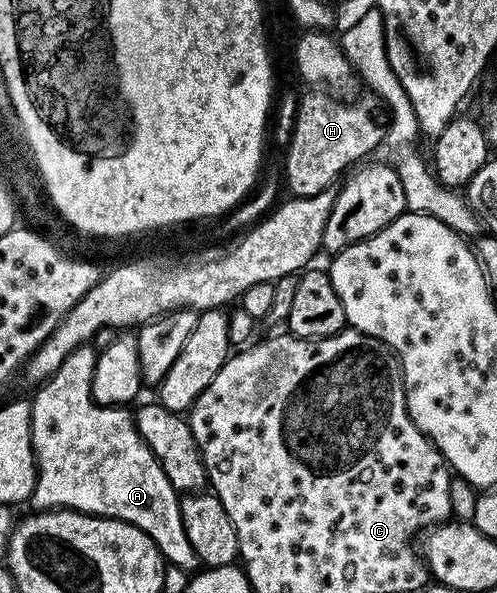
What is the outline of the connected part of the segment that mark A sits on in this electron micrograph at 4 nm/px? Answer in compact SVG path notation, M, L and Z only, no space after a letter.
M91 345L80 346L43 382L39 383L32 404L32 452L36 456L36 488L30 499L37 511L77 510L80 514L96 514L99 518L117 518L137 526L160 549L168 566L195 571L201 565L200 557L190 548L180 515L178 491L170 484L160 462L150 452L136 427L135 417L118 406L100 406L92 395L94 364L97 351Z

